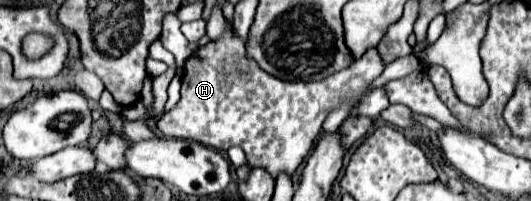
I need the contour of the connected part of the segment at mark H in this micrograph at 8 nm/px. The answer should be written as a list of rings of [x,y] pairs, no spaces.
[[[227,20],[227,30],[221,38],[197,48],[183,66],[181,78],[181,100],[179,104],[163,114],[157,122],[157,128],[167,138],[185,138],[199,144],[211,146],[215,150],[229,150],[231,146],[241,146],[251,168],[263,168],[273,178],[281,172],[293,174],[303,158],[313,148],[315,138],[321,132],[321,124],[327,114],[341,102],[355,102],[369,88],[369,84],[383,72],[383,60],[377,50],[367,50],[363,58],[355,60],[345,70],[339,70],[319,82],[283,82],[263,72],[255,62],[245,56],[245,40],[239,38],[233,30],[233,24]]]

